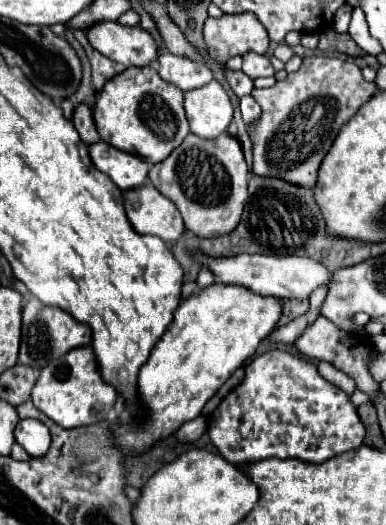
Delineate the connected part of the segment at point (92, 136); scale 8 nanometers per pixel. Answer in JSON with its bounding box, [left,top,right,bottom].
[72,103,100,145]

